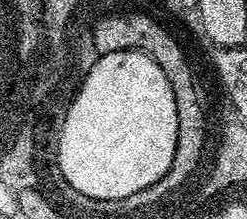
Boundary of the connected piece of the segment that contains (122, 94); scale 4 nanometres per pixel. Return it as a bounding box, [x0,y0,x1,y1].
[62,59,177,199]

